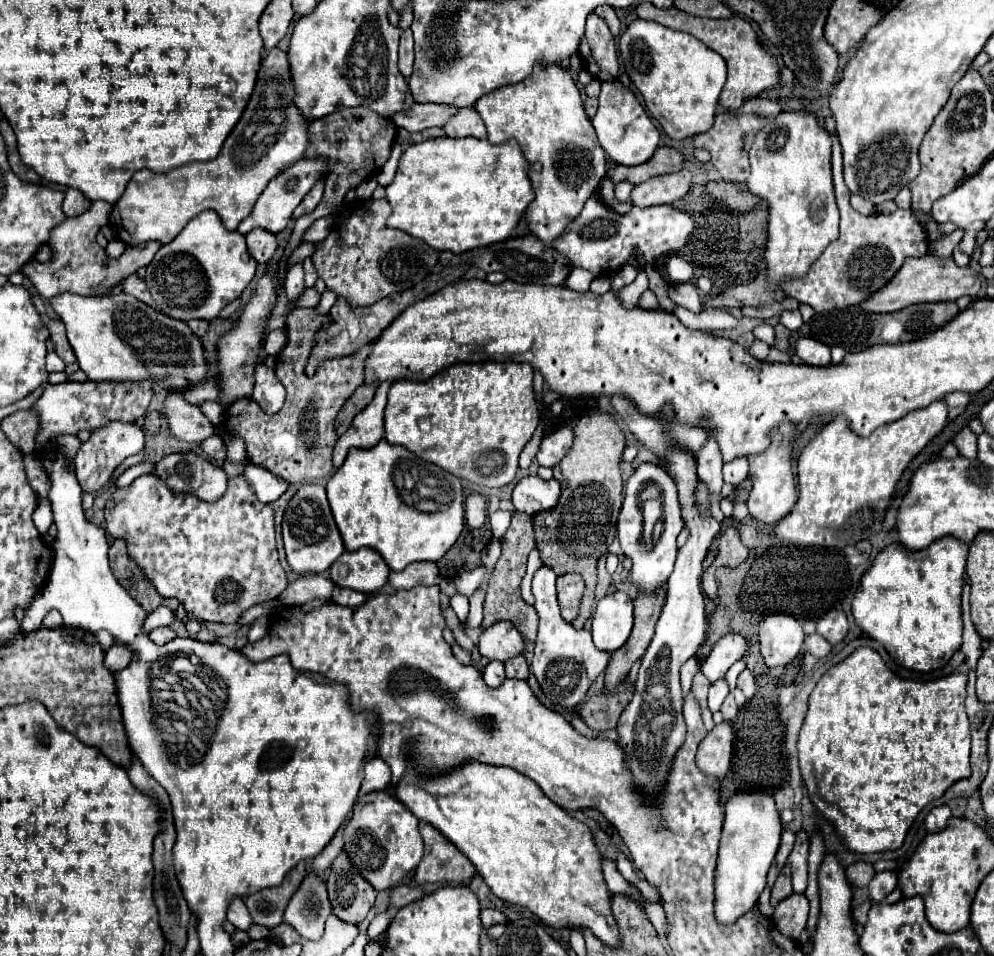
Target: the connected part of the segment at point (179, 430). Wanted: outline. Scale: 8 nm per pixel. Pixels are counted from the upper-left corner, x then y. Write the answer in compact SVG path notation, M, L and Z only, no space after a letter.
M169 394L165 400L165 416L171 432L185 442L201 442L215 434L215 426L205 418L199 406L185 402L179 394Z

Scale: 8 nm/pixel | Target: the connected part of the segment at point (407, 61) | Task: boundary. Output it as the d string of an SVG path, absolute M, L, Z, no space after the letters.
M401 34L399 70L403 76L411 76L411 70L413 70L413 36L411 34Z

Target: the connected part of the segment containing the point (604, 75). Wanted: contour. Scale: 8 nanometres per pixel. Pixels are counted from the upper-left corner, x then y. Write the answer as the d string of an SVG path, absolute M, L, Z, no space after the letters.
M591 14L587 18L587 28L579 44L579 54L593 78L601 82L617 80L619 56L615 50L615 40L609 32L607 22L597 14Z

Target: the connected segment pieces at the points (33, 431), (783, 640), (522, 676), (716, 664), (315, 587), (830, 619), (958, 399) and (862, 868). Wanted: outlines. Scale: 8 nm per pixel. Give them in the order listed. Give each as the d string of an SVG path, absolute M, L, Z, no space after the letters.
M19 410L3 418L1 426L7 438L23 452L31 454L35 450L35 438L39 432L39 412L37 410Z
M767 616L759 626L759 644L767 668L787 666L801 652L803 638L803 628L793 616Z
M523 656L511 658L505 662L505 670L507 670L507 678L519 678L519 680L527 680L529 676L529 664Z
M729 632L725 634L711 650L711 654L703 660L701 672L707 676L709 682L717 682L719 678L725 676L725 672L747 654L749 642L743 634L739 632Z
M309 574L309 576L301 576L297 580L293 580L291 584L287 584L287 588L279 594L279 600L287 606L299 606L305 604L313 598L331 598L331 590L333 590L333 582L329 578L325 578L323 574Z
M829 610L819 622L817 622L817 632L825 636L833 646L839 644L847 632L849 632L849 622L843 610Z
M953 392L953 394L947 394L945 398L947 406L949 406L949 418L957 418L965 412L965 408L969 406L971 402L971 394L967 392Z
M855 862L847 868L847 878L857 888L867 886L873 876L875 876L875 868L873 868L871 862Z

